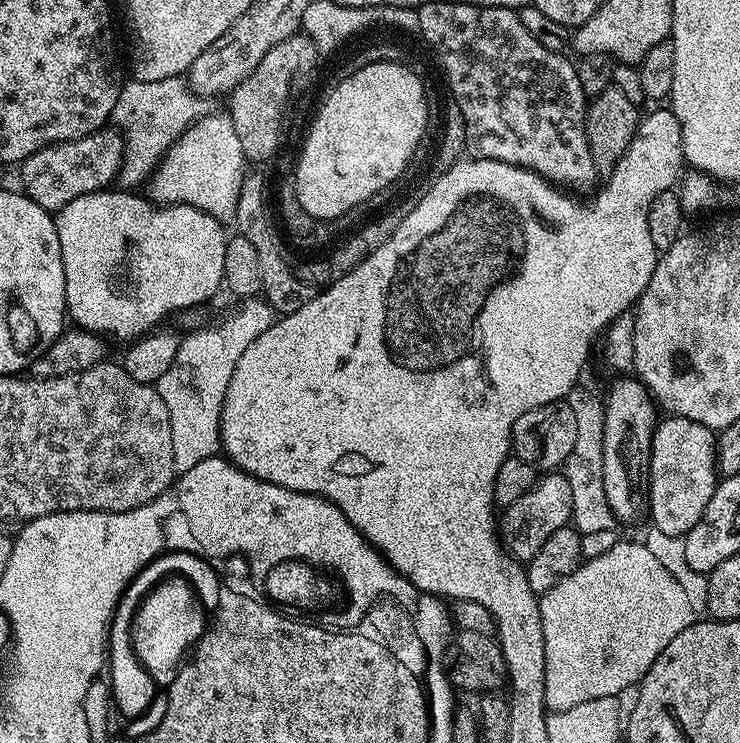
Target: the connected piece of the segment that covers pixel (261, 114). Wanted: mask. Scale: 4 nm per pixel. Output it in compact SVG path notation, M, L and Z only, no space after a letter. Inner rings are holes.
M300 32L296 33L269 50L254 71L229 93L228 115L231 118L232 133L242 145L245 161L264 162L277 152L284 132L278 116L288 98L288 88L298 86L306 78L312 64L310 44L300 40Z

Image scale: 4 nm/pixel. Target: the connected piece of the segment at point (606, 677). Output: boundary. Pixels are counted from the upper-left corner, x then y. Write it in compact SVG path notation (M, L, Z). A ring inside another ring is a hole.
M619 540L608 552L585 559L562 582L544 592L539 602L546 657L544 705L551 713L570 710L595 698L619 697L620 692L630 686L635 687L644 679L662 650L696 620L696 613L682 586L640 540Z

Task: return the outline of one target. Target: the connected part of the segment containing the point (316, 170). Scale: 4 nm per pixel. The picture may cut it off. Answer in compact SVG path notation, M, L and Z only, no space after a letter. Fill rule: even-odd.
M378 61L377 64L366 65L333 88L304 140L294 175L298 202L302 202L302 210L317 222L336 220L351 208L358 207L363 200L370 199L375 192L382 191L387 184L394 183L396 179L399 181L427 126L423 82L407 63Z

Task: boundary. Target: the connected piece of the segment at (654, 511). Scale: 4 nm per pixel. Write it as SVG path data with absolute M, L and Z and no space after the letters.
M668 416L657 423L652 431L646 481L646 512L652 515L651 527L662 530L662 534L684 536L702 518L718 483L716 441L713 429L690 422L690 418Z

